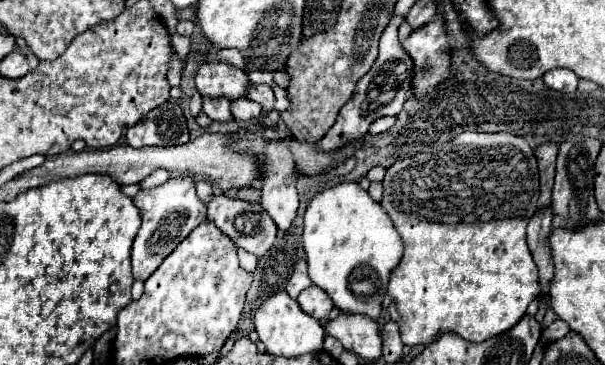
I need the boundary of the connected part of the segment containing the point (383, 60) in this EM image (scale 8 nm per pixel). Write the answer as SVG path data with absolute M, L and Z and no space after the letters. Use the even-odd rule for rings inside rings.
M392 17L388 27L384 29L384 33L380 37L378 59L374 61L372 69L358 81L352 99L340 109L338 119L332 125L332 129L326 133L324 139L320 139L322 149L334 149L352 139L364 137L368 133L368 127L372 121L376 121L384 115L398 115L402 111L404 101L412 93L412 77L414 77L414 61L404 51L404 47L400 49L400 41L398 41L398 25L402 21L404 21L402 17Z

